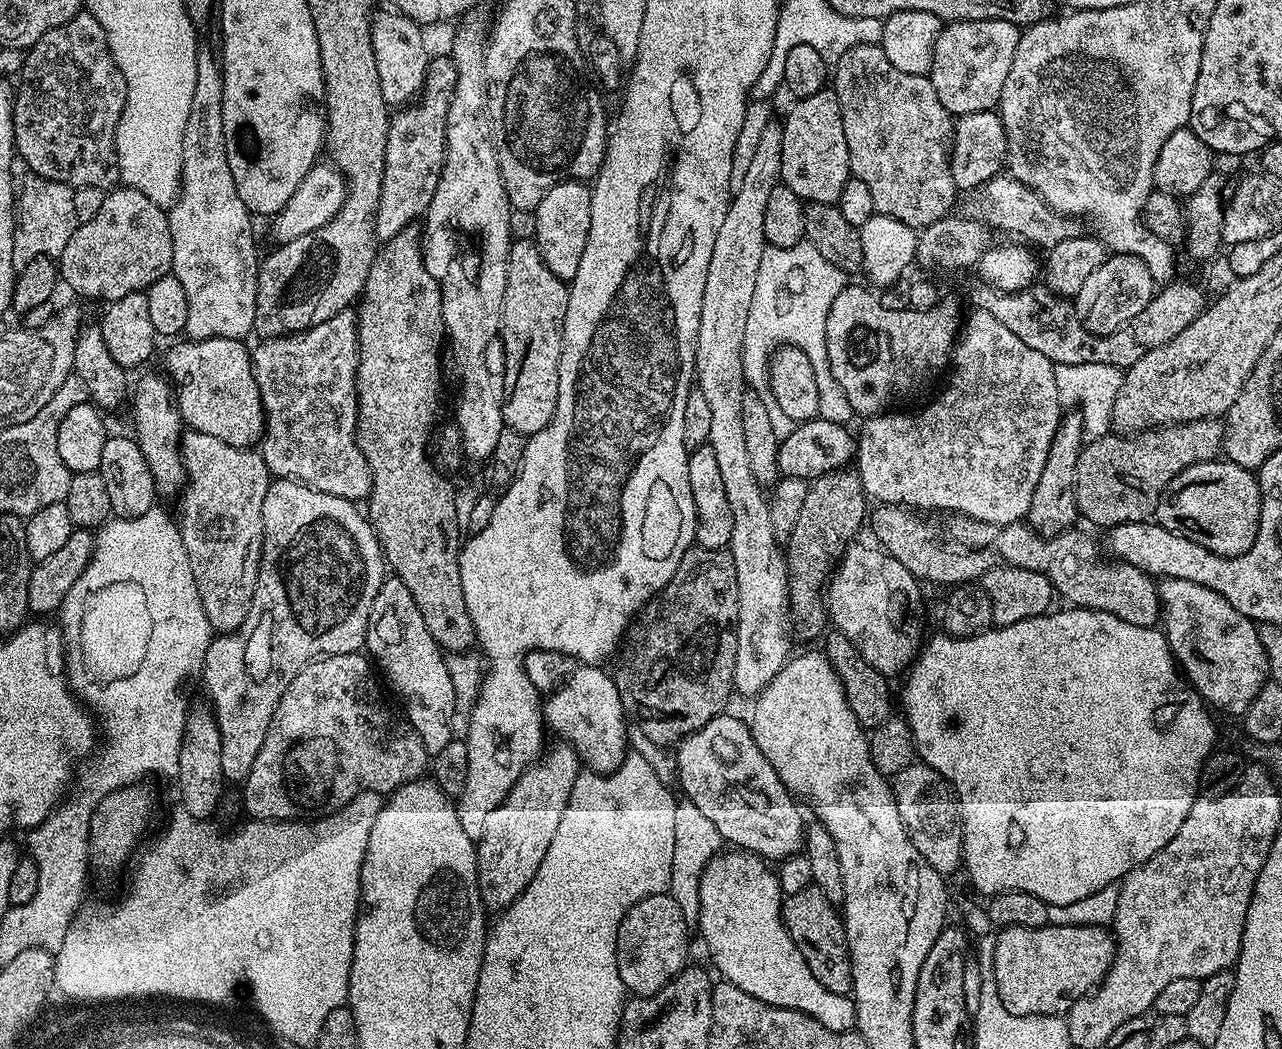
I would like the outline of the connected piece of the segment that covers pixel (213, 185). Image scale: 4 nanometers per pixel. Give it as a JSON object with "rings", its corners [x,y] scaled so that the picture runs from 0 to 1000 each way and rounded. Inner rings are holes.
{"rings":[[[159,48],[154,49],[153,62],[154,63],[154,74],[151,82],[151,97],[148,97],[148,112],[145,116],[145,124],[142,132],[142,162],[140,163],[140,186],[137,188],[137,194],[130,199],[131,214],[133,215],[133,227],[135,228],[135,252],[133,262],[142,269],[142,276],[145,276],[145,311],[144,316],[147,324],[160,324],[161,322],[179,322],[180,324],[190,324],[193,316],[198,314],[198,296],[200,295],[200,262],[203,256],[201,243],[200,244],[200,229],[197,226],[197,203],[186,189],[186,177],[183,177],[183,166],[179,166],[179,154],[178,153],[178,144],[176,143],[176,132],[173,124],[173,82],[175,73],[172,62],[169,54],[165,53]]]}

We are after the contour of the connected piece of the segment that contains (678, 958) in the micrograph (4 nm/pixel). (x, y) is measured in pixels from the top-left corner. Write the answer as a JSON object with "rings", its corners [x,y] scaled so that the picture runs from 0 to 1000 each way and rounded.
{"rings":[[[523,852],[501,856],[485,875],[480,888],[482,929],[494,950],[509,949],[520,940],[537,918],[538,883]]]}

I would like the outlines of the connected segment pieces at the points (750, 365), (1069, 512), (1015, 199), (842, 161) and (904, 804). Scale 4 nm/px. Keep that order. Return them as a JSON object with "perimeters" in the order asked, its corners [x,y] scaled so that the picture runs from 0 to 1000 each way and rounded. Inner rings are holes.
{"perimeters":[[[[629,231],[620,233],[615,236],[604,236],[601,235],[597,235],[594,242],[594,254],[591,254],[591,269],[588,269],[588,288],[585,292],[585,303],[582,303],[582,322],[580,323],[580,361],[583,369],[586,373],[591,376],[591,379],[594,379],[594,384],[597,385],[598,391],[602,394],[607,394],[607,383],[604,383],[604,376],[601,368],[601,360],[599,359],[599,348],[601,340],[605,337],[607,330],[617,330],[625,332],[629,337],[629,341],[632,341],[632,349],[635,349],[635,357],[640,361],[640,371],[646,372],[650,369],[649,354],[646,348],[646,338],[644,337],[644,299],[647,299],[647,292],[651,288],[651,284],[660,273],[660,261],[654,255],[647,250],[644,250],[644,246],[641,246],[641,242],[638,242],[638,238],[635,238],[635,235]]],[[[833,391],[827,398],[827,405],[822,414],[822,421],[819,421],[819,433],[816,433],[816,444],[813,444],[813,456],[810,456],[810,463],[807,463],[807,471],[803,475],[803,486],[800,496],[807,507],[815,511],[824,511],[826,507],[832,507],[841,496],[839,486],[839,449],[842,428],[846,426],[846,402],[839,392]]],[[[785,166],[770,172],[766,177],[754,184],[751,191],[750,204],[754,208],[764,210],[774,219],[781,217],[782,220],[789,224],[787,226],[795,227],[809,237],[812,236],[811,238],[825,235],[825,231],[835,225],[842,225],[844,221],[844,217],[842,217],[843,214],[837,207],[829,206],[828,202],[824,202],[810,184]]],[[[644,86],[638,90],[632,90],[632,93],[626,93],[619,98],[615,112],[610,114],[610,162],[608,174],[612,175],[622,189],[631,194],[652,194],[657,185],[657,177],[663,170],[663,147],[660,139],[660,124],[657,124],[657,101],[654,97],[651,87]]],[[[713,726],[707,730],[695,745],[696,756],[700,768],[700,776],[705,785],[705,790],[708,792],[708,797],[713,803],[715,812],[729,826],[729,829],[734,835],[742,836],[742,831],[749,831],[752,823],[752,792],[750,791],[750,780],[749,779],[749,765],[746,763],[746,756],[743,754],[743,748],[739,746],[739,742],[732,738],[725,728],[720,726]]]]}

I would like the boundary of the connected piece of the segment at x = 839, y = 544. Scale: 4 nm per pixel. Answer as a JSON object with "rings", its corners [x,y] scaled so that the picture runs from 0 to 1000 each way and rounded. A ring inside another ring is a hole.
{"rings":[[[655,446],[653,450],[641,452],[631,460],[629,477],[613,516],[615,578],[617,590],[620,592],[620,602],[622,599],[627,606],[639,607],[644,602],[644,572],[641,565],[647,552],[647,539],[651,532],[658,530],[668,514],[668,506],[673,500],[675,502],[677,480],[679,477],[674,471],[670,449]]]}

